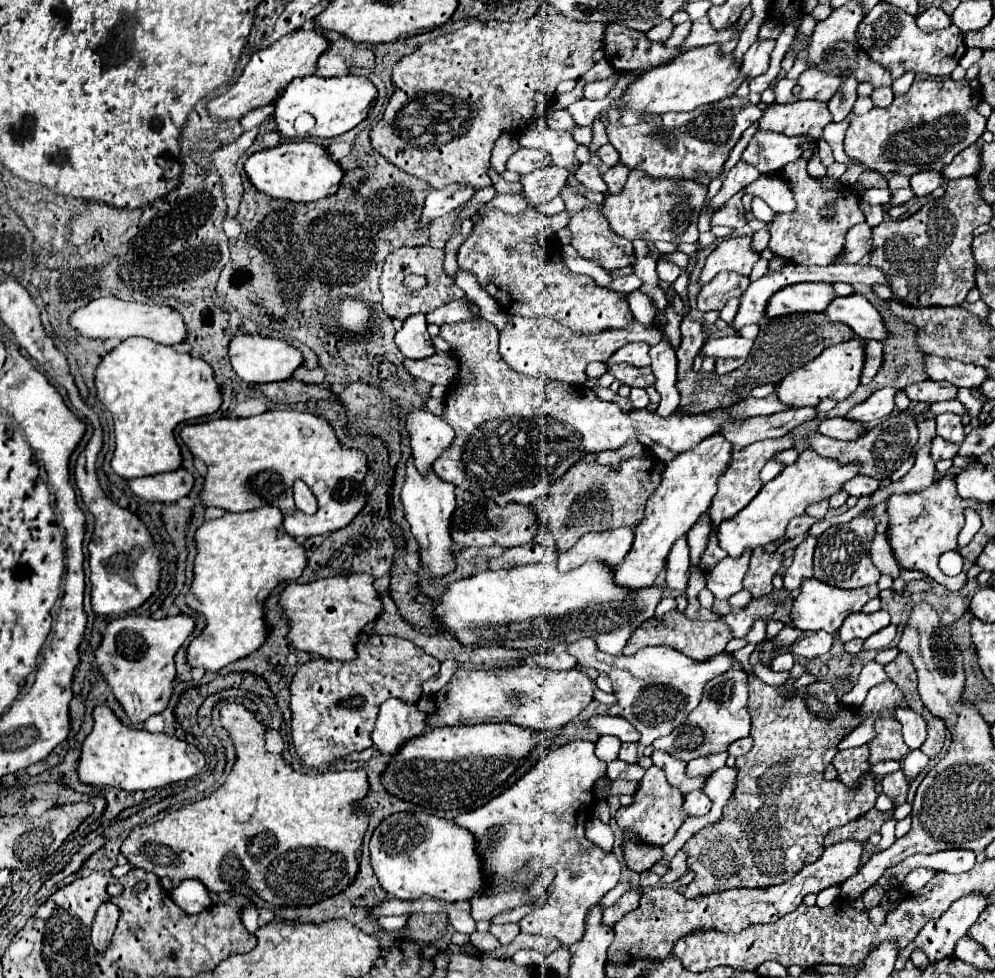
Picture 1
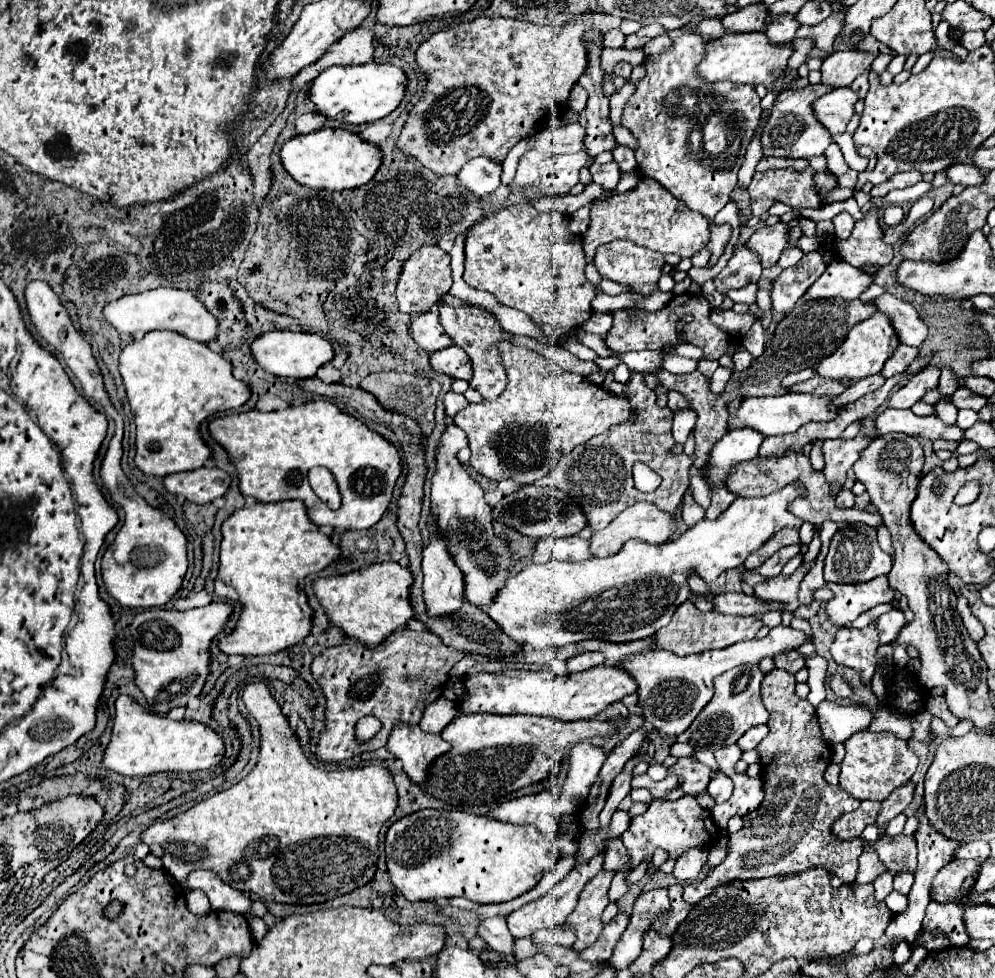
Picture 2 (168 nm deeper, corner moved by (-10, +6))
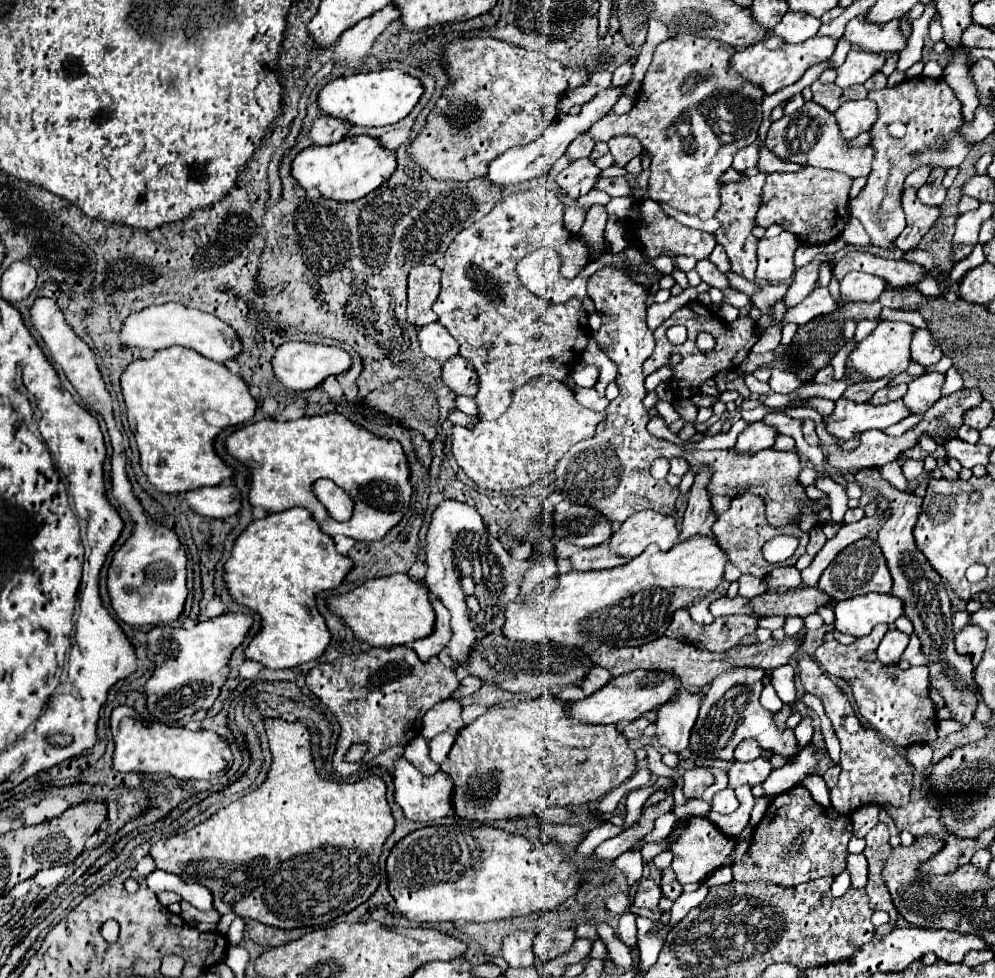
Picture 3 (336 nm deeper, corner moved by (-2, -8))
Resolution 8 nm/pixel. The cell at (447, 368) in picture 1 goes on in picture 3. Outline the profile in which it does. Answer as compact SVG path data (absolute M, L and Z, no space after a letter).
M451 358L441 366L441 380L459 396L477 394L477 374L465 358Z

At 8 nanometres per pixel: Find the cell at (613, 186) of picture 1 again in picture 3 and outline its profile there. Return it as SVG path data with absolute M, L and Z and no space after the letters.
M617 136L609 140L609 152L615 160L615 166L625 168L625 164L635 156L641 154L643 148L639 146L639 142L635 142L635 138L627 138L627 136Z

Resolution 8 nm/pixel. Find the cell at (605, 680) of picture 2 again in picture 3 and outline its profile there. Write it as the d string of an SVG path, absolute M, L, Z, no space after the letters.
M635 670L633 674L611 678L603 688L599 688L587 698L569 702L567 716L571 718L571 722L581 722L581 724L617 724L621 720L631 722L643 716L645 712L655 710L655 706L667 702L675 694L677 688L679 688L677 682L669 674Z

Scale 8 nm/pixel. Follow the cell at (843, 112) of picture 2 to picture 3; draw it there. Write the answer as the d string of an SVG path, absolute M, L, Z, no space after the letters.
M851 100L839 106L833 116L839 126L839 136L853 138L859 132L867 132L871 122L875 122L875 104L871 100Z

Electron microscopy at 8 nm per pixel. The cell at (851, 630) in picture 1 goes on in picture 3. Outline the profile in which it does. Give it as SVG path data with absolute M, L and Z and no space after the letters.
M893 628L893 630L887 630L887 634L883 636L879 648L877 648L877 660L883 662L883 664L897 664L899 662L899 656L901 652L907 648L909 644L909 636L903 634L901 630Z

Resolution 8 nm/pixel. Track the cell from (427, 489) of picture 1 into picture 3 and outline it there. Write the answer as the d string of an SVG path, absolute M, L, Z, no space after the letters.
M429 594L429 600L431 600L431 606L433 606L433 610L435 610L435 614L437 614L435 624L433 624L433 632L431 632L429 636L425 636L425 638L421 638L421 640L415 640L415 642L411 644L411 648L417 652L417 656L419 656L423 662L427 662L431 656L439 654L439 652L449 644L451 634L453 634L453 630L451 630L451 626L449 626L449 620L451 620L449 610L443 606L443 602L441 602L437 596Z

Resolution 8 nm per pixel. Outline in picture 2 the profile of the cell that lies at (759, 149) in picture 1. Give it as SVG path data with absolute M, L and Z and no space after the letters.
M815 84L815 86L805 86L799 90L787 90L781 92L773 104L773 114L767 122L767 128L763 132L763 152L765 156L783 156L783 158L811 158L811 156L821 156L825 148L833 142L831 134L823 124L819 124L819 118L815 116L811 104L831 92L835 86L825 86L825 84Z

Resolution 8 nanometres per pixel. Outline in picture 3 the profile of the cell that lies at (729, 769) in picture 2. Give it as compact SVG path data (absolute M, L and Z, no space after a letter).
M755 758L751 762L739 762L739 760L733 760L729 770L727 770L727 776L729 776L729 788L737 788L741 784L761 784L769 772L773 770L773 766L769 764L769 760L763 760L763 758Z

